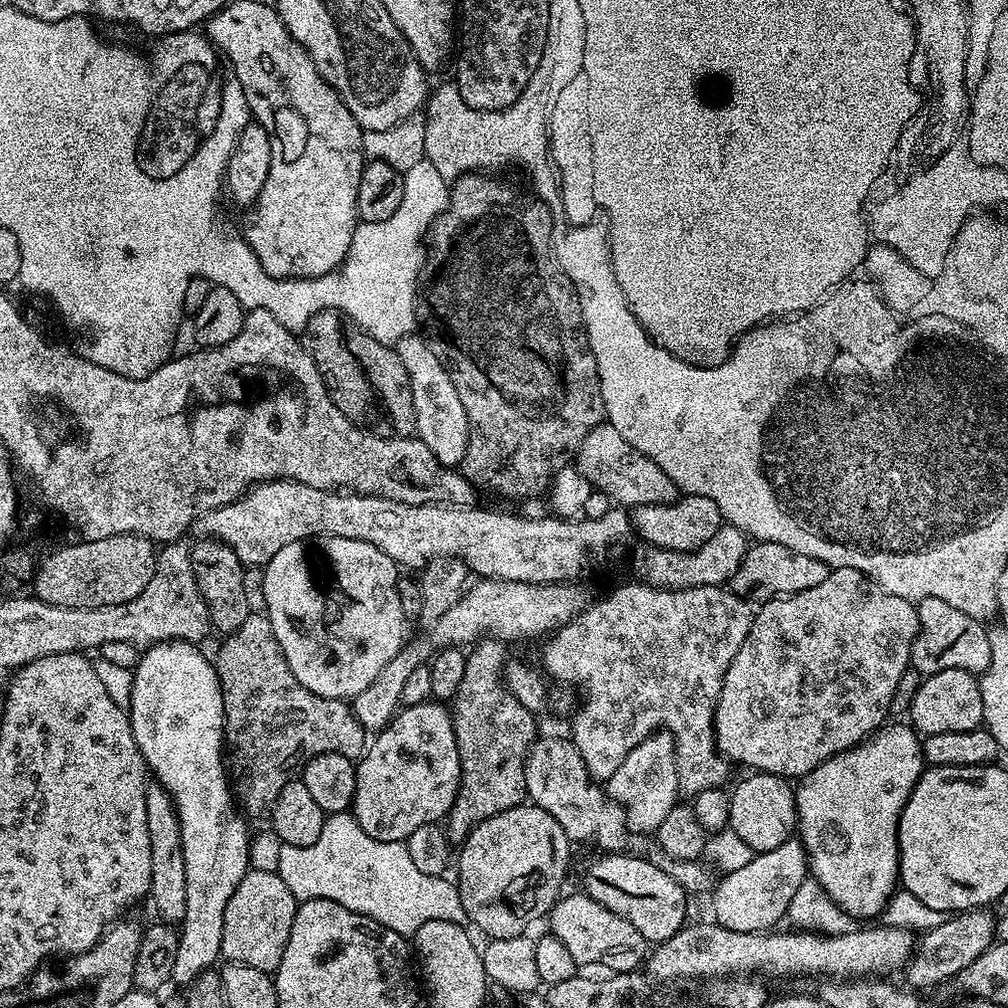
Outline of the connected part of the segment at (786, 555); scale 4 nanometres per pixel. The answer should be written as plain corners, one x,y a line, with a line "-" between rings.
756,542
747,549
736,575
730,581
730,588
749,602
763,602
773,597
810,590
810,586
819,586
826,582
829,571
828,565
818,562
818,558
806,558
806,554
778,546
778,542

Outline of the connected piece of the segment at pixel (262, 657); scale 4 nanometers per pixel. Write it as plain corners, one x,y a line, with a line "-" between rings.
253,611
238,626
238,630
223,637
220,649
214,655
216,673
222,686
224,703
224,742
226,745
226,768
230,773
230,787
239,807
249,817
271,813
278,794
289,780
292,772
308,763
311,757
327,752
337,752
349,758
359,758
366,751
366,733
358,718
352,713
348,700
335,700
314,694
294,678
294,670
286,662
274,638
274,626
263,611

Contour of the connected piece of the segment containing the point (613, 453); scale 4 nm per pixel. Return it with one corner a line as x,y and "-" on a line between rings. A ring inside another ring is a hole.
607,422
596,424
584,436
584,440
574,458
575,467
591,482
593,489
606,493
613,503
633,508
646,505
671,504
679,495
676,483
667,477
656,462
647,458
631,444
622,434

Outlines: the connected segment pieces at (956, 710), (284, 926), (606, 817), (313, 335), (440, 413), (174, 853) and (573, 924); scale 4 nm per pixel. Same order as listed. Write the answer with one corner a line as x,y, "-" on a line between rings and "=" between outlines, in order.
942,670
933,676
925,676
914,694
906,713
911,727
921,737
930,734
950,734
950,730
974,730
984,723
982,714
982,690
979,679
966,670
=
253,867
242,882
238,882
238,890
230,894
230,902
226,902
221,957
234,964
245,964
254,970
275,974
282,962
282,954
286,954
286,942
290,942
297,907
298,901
294,894
290,894
290,886
282,882
277,872
=
539,737
533,746
531,746
526,761
524,761
526,766
526,790
528,791
528,800
531,803
536,804
542,810
546,810
546,814
550,814
554,818
554,822
558,822
558,826
562,826
562,830
566,830
569,841
576,842
576,840
593,840
594,843
598,844
605,853
608,854
620,854
625,851
624,839
630,836
630,829
628,827
628,818
624,815
623,808
619,804
616,804
608,798
608,793
597,781
592,779
592,776
586,770
586,762
582,762
581,752
576,748
575,744
571,739
556,738
556,737
=
332,309
319,311
300,333
300,341
306,352
310,354
310,358
314,359
314,364
318,368
320,375
322,375
323,384
326,386
334,406
338,407
338,410
342,412
346,419
360,424
364,422
363,419
367,416
372,406
372,400
374,402
374,391
367,376
365,376
361,364
358,363
354,354
350,352
346,342
346,330
342,328
342,322
344,323
343,317
=
406,335
396,341
394,347
409,374
410,393
413,394
416,415
415,435
426,442
426,446
430,446
430,454
434,454
434,458
438,458
438,462
442,462
447,468
455,469
463,465
470,429
466,410
462,410
462,402
458,398
458,390
454,390
454,382
450,382
450,374
446,374
442,362
438,362
434,350
428,348
423,335
=
149,783
146,790
146,827
150,830
150,890
148,896
161,921
179,925
186,914
186,858
182,852
182,830
176,807
168,791
159,784
=
577,890
573,896
561,895
551,912
548,913
546,924
552,927
549,928
551,935
556,936
558,942
564,943
566,950
570,950
570,958
574,958
577,966
601,964
604,970
612,974
634,972
645,963
650,952
649,941
644,940
642,934
638,934
638,930
634,930
634,926
630,926
630,922
626,922
626,918
618,918
618,914
614,914
614,910
606,910
606,906
602,906
602,902
590,898
588,893
583,890

